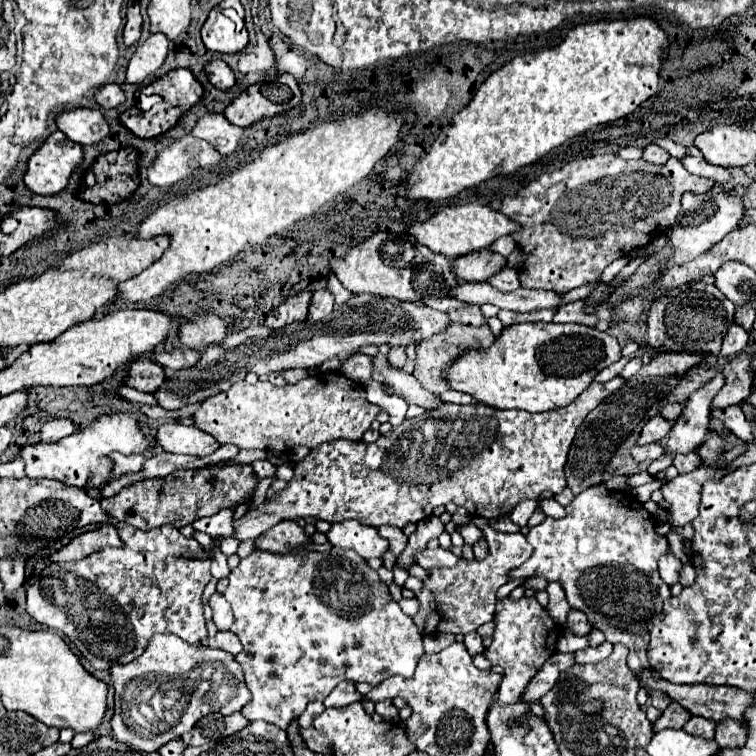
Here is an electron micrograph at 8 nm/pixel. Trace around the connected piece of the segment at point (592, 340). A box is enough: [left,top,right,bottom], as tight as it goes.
[444,322,622,412]

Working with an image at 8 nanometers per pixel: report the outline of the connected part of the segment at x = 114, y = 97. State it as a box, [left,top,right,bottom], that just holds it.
[96,84,126,108]

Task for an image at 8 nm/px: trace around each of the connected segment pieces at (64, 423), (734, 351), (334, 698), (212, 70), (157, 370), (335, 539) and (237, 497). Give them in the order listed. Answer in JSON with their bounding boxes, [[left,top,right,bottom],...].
[[40,418,74,442],[722,324,748,356],[323,680,362,708],[206,60,236,90],[124,358,164,392],[326,520,390,560],[100,464,258,530]]

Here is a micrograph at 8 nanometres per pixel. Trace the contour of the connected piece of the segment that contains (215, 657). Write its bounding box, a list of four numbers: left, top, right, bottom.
[110,634,250,752]

